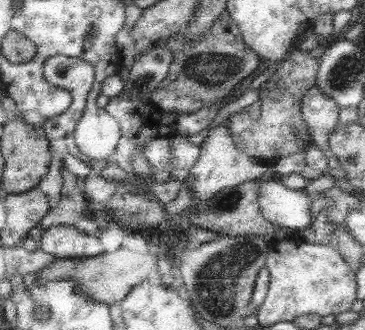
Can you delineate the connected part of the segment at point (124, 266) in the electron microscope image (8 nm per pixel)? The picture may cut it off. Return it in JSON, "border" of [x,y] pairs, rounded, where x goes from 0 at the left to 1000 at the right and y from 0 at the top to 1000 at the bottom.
{"border":[[[326,752],[304,770],[268,770],[258,779],[219,785],[151,785],[140,800],[107,812],[96,824],[96,852],[107,864],[162,848],[189,848],[205,858],[216,882],[227,882],[244,906],[279,915],[293,927],[326,918],[367,867],[397,855],[414,824],[430,812],[430,782],[419,770],[375,770],[348,752]]]}

